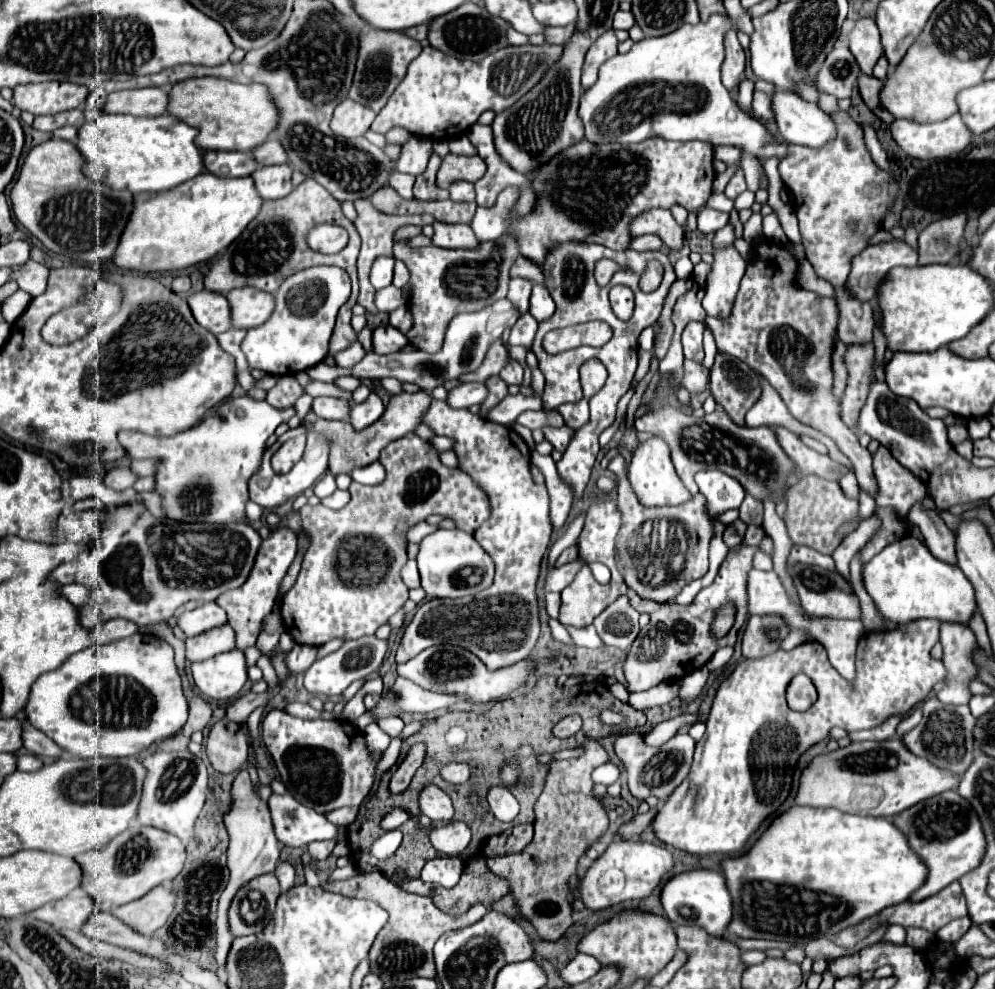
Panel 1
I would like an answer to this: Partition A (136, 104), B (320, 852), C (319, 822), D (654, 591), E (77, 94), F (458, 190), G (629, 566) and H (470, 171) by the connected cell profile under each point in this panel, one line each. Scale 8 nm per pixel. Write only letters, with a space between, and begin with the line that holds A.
A
B
C
D G
E
F
H

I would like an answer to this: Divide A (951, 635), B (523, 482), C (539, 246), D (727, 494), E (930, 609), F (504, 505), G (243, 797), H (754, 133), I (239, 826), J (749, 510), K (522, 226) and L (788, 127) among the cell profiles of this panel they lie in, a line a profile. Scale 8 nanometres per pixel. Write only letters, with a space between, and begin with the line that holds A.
A
B F
C K
D
E
G I
H
J
L

